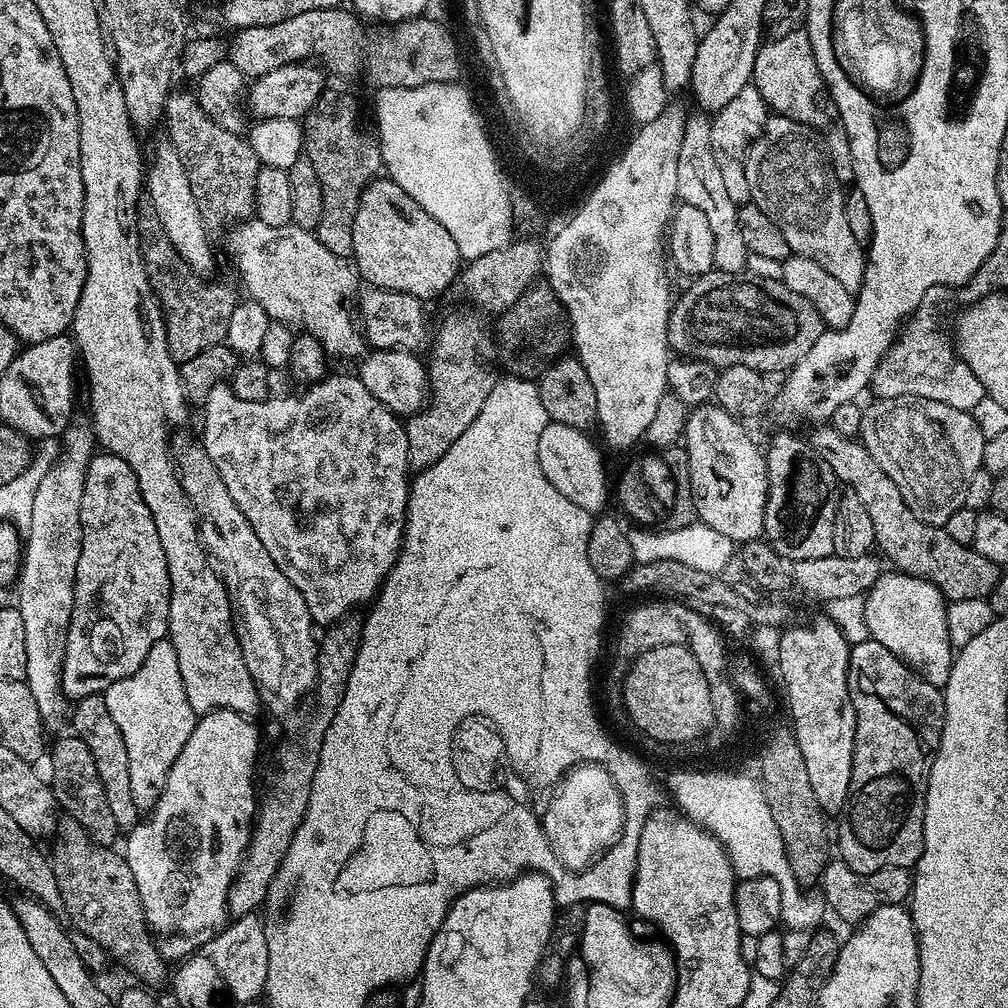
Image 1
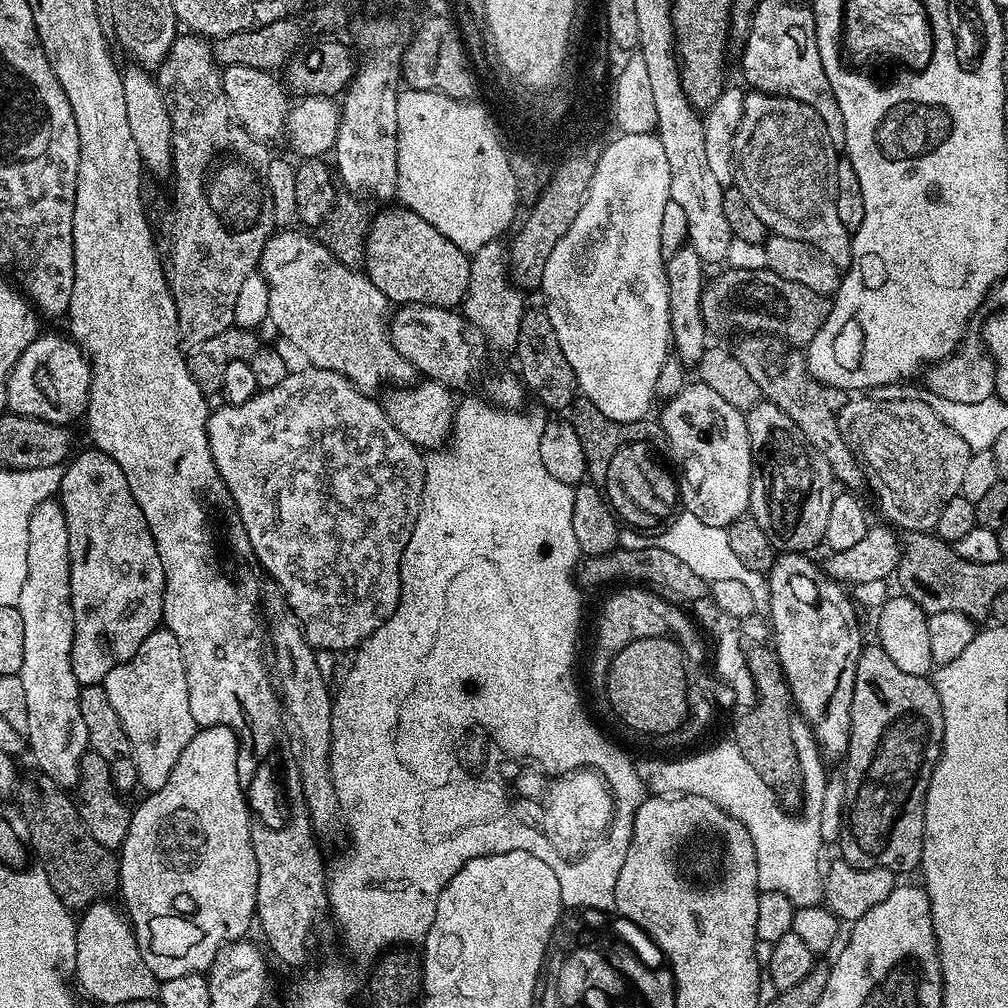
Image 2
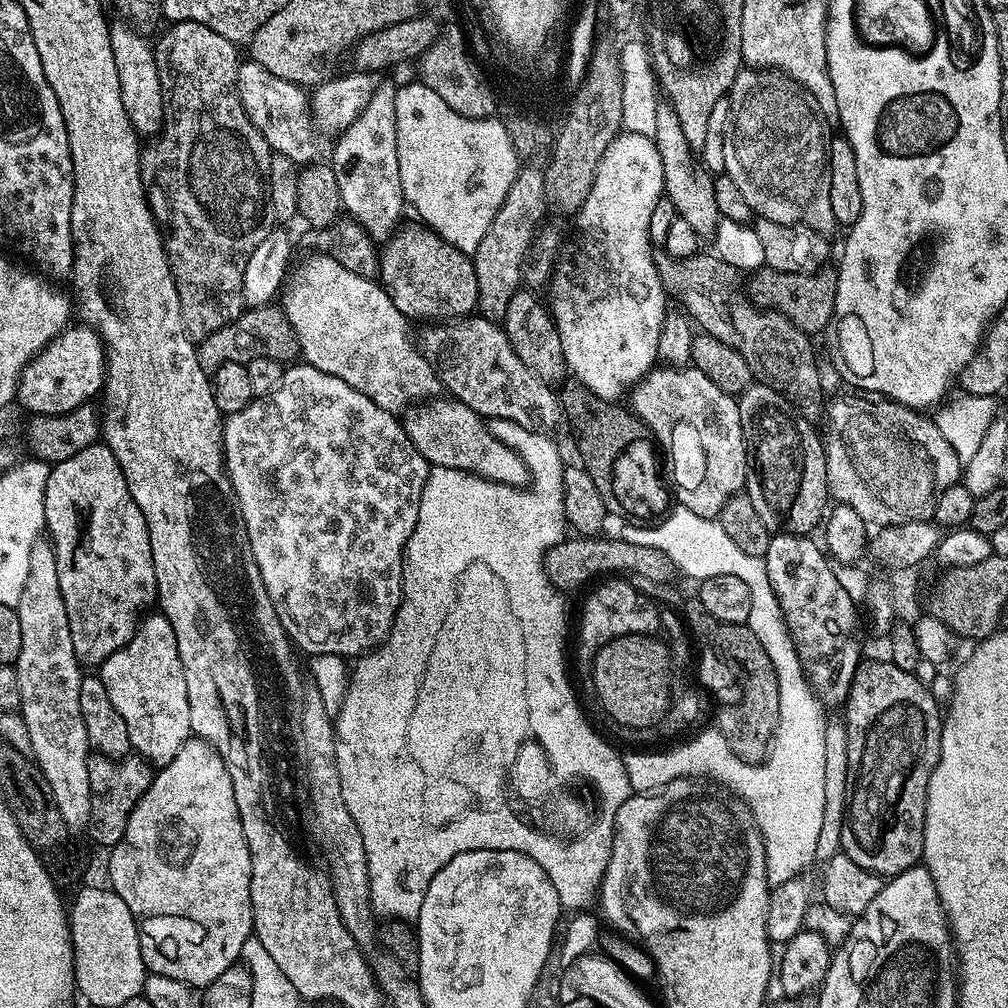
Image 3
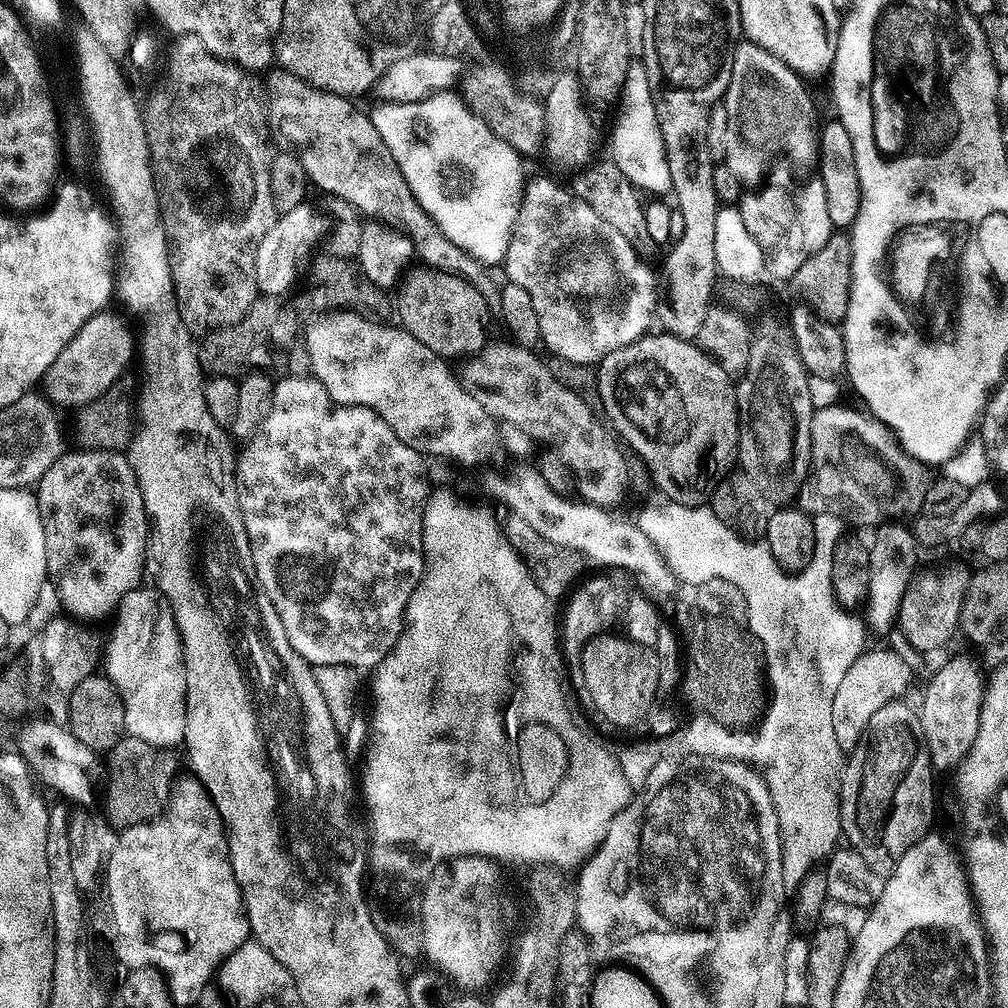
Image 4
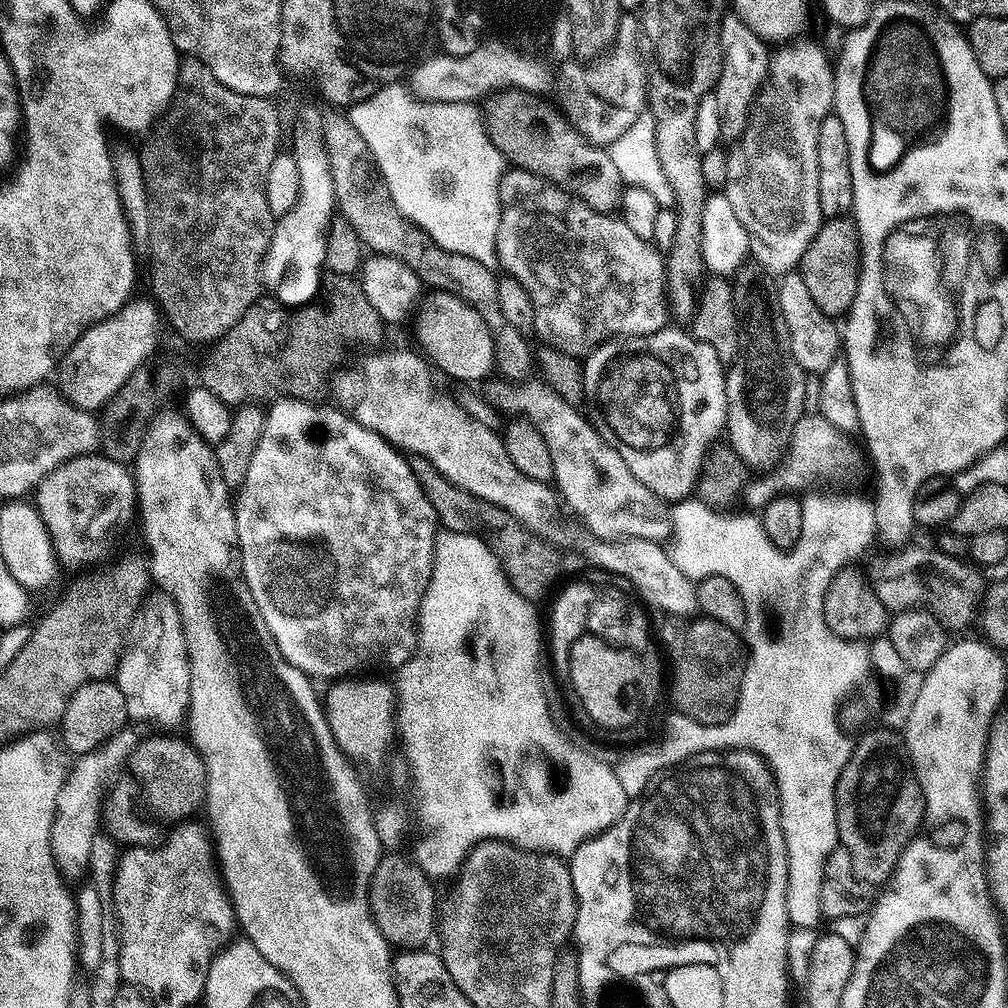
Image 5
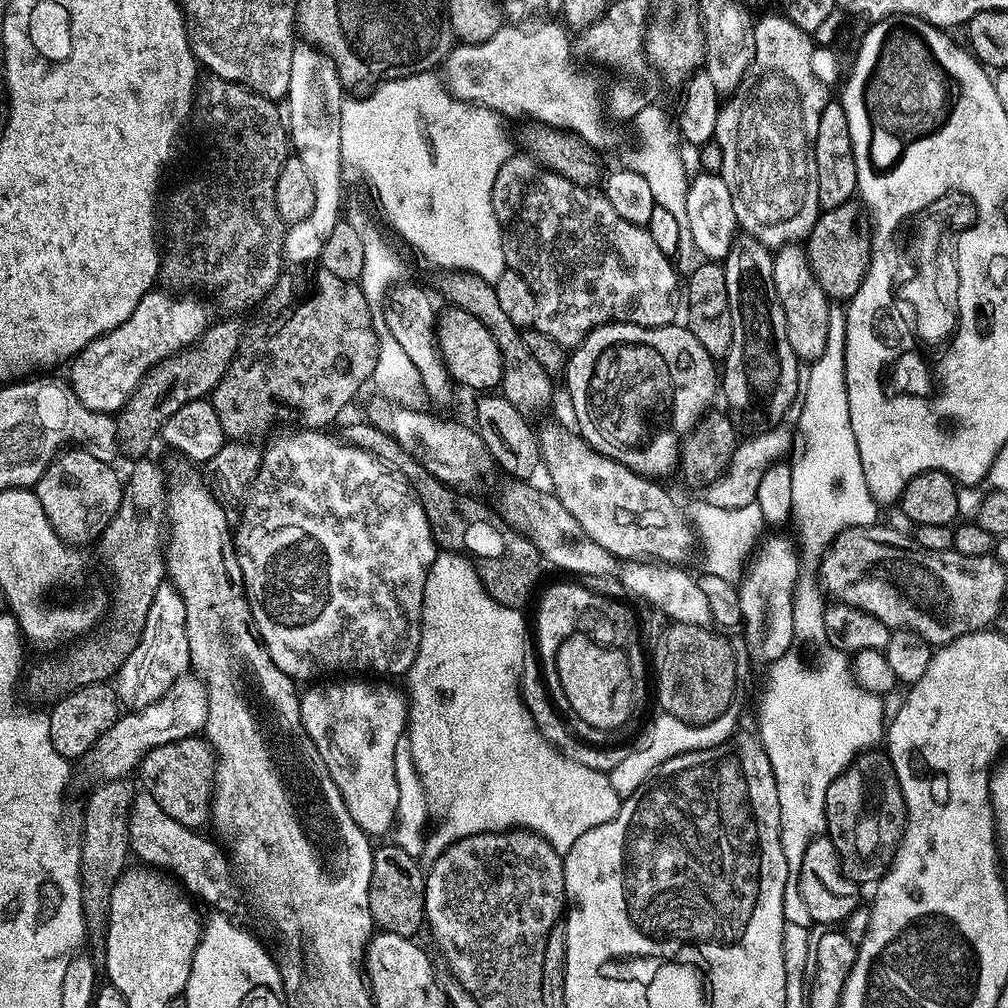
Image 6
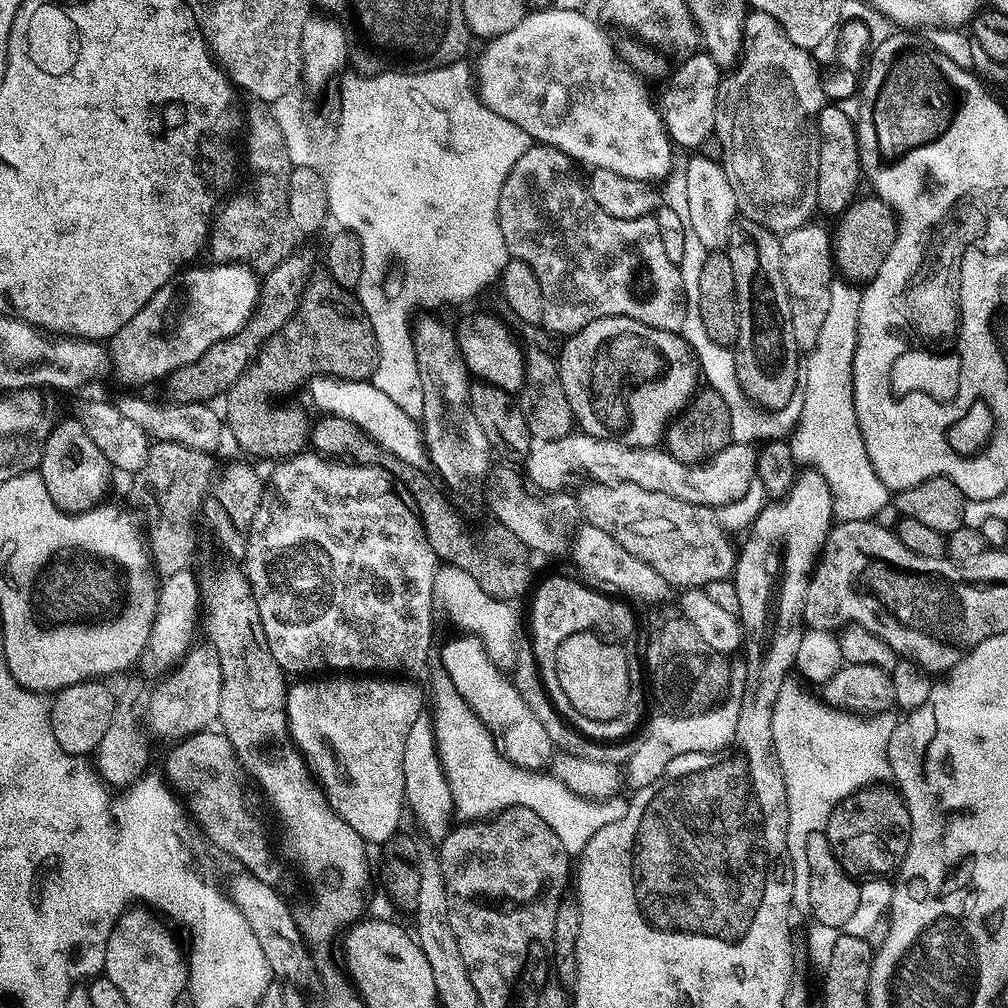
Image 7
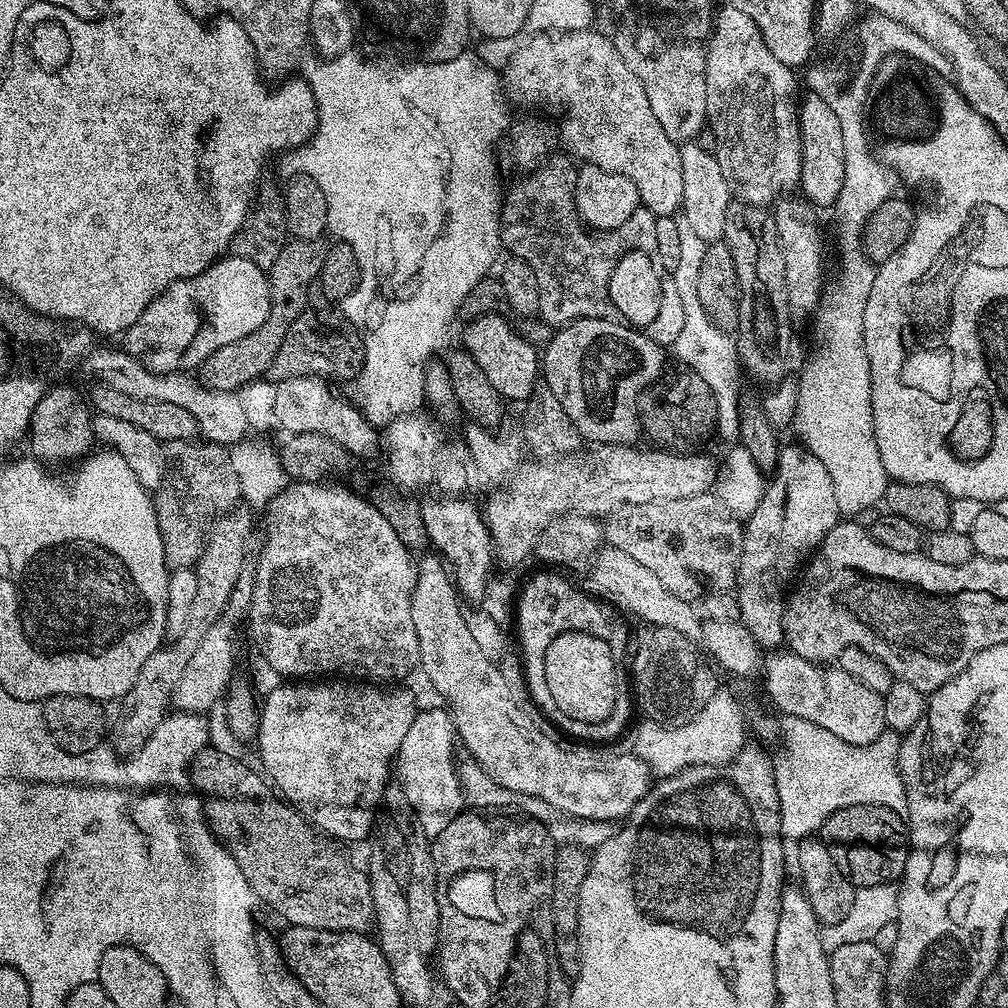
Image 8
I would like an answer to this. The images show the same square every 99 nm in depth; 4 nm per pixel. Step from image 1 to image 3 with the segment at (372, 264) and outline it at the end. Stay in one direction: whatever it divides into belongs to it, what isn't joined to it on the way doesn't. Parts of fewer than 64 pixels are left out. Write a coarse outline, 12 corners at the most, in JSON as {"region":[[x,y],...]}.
{"region":[[401,227],[379,283],[409,321],[477,311],[475,263],[431,228]]}

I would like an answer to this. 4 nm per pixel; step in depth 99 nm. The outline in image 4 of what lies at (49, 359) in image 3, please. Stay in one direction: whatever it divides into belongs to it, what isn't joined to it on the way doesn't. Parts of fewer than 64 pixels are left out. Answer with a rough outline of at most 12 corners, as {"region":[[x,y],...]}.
{"region":[[111,311],[91,316],[42,381],[75,410],[117,383],[134,336]]}

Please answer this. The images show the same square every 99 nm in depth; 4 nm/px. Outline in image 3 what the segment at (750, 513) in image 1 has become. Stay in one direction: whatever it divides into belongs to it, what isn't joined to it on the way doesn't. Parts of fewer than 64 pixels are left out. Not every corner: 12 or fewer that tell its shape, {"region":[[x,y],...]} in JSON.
{"region":[[656,366],[631,411],[668,439],[679,507],[716,518],[748,482],[737,397]]}

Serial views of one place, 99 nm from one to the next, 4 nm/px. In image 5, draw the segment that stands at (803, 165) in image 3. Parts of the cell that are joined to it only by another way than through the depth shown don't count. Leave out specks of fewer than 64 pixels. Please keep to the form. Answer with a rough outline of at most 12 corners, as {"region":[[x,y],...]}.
{"region":[[735,14],[720,24],[721,130],[743,136],[770,48]]}

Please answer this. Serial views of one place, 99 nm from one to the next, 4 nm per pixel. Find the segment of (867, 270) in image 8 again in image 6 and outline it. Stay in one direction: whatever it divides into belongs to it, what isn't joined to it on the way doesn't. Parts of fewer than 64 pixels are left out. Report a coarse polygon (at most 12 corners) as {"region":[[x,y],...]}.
{"region":[[845,309],[811,361],[791,465],[798,548],[877,523],[850,426]]}

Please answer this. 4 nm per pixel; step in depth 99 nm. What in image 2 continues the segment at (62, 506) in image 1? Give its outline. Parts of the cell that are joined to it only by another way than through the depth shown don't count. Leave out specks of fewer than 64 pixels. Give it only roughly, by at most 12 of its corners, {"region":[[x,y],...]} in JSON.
{"region":[[64,510],[30,518],[26,748],[68,790],[89,751]]}

